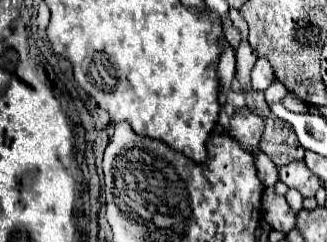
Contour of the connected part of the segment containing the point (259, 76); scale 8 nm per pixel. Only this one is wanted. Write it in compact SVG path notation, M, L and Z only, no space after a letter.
M258 57L252 69L252 87L264 91L272 81L274 81L274 71L272 71L270 61L266 57Z

